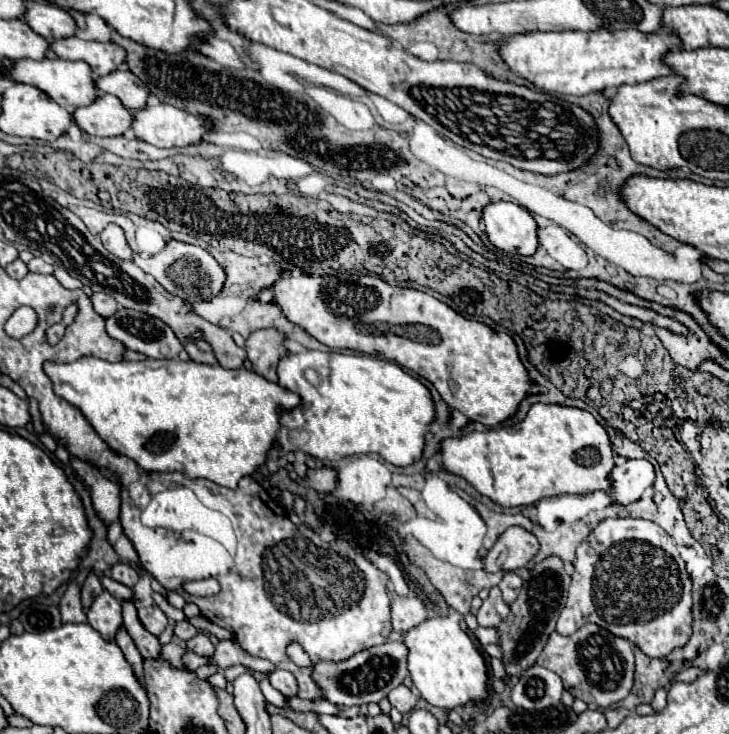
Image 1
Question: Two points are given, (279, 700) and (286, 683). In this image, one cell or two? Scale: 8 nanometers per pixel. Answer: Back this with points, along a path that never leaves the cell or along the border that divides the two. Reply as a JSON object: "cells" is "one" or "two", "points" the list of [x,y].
{"cells":"two","points":[[267,676],[268,680],[270,680],[270,684],[272,684],[272,686],[276,690],[278,690],[278,692],[281,692],[286,697]]}

